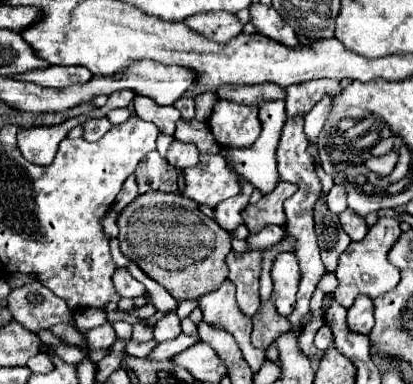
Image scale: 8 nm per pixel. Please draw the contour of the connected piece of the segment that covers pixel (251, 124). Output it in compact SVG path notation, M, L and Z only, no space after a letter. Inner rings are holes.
M217 99L209 119L209 129L219 145L247 149L247 145L253 145L259 137L259 109L255 105Z

